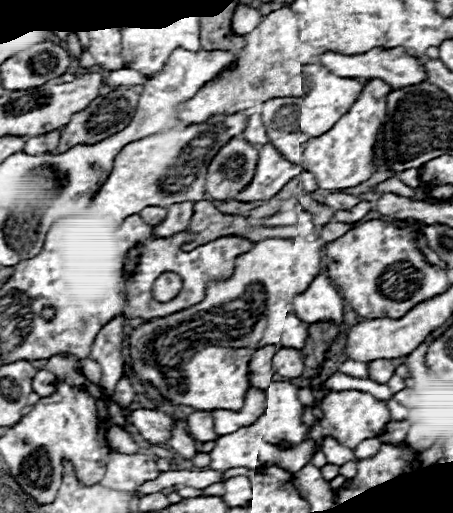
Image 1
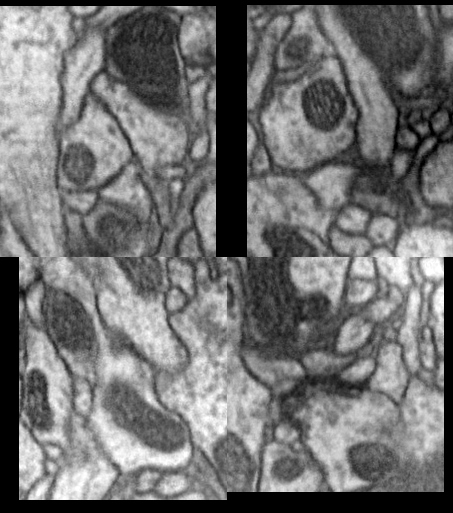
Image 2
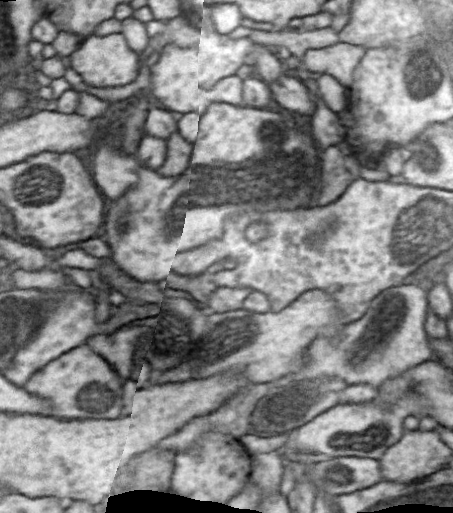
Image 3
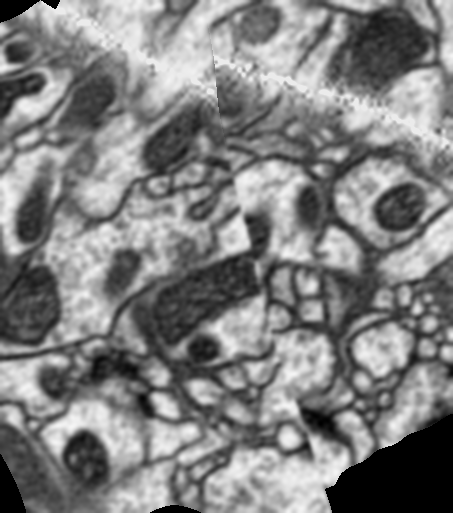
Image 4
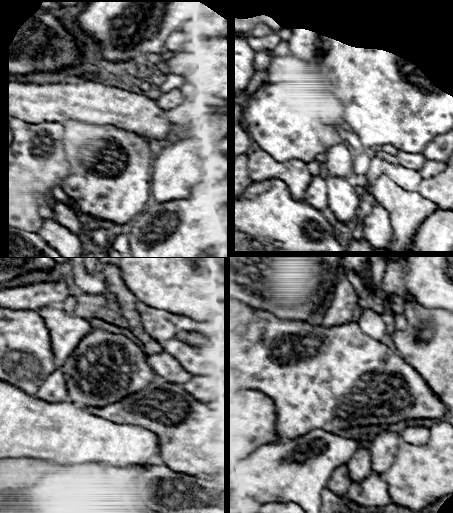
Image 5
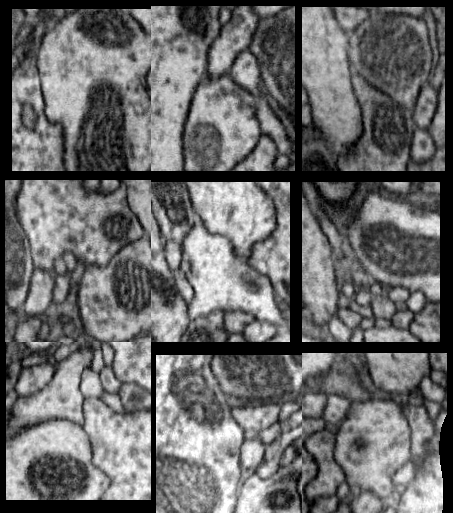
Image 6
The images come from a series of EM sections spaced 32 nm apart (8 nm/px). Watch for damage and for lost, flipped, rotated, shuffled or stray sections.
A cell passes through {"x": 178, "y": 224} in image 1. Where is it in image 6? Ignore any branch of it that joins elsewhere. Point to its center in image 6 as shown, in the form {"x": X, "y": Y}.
{"x": 426, "y": 108}

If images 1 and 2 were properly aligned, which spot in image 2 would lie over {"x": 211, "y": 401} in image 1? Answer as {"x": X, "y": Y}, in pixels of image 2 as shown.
{"x": 340, "y": 275}

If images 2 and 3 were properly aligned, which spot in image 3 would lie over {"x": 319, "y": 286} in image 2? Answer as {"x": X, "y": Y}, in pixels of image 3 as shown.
{"x": 249, "y": 132}

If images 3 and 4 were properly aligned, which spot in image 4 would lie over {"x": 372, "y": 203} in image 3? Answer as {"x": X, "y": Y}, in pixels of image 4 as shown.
{"x": 87, "y": 317}

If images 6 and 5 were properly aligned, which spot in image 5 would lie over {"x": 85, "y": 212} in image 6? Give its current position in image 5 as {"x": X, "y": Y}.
{"x": 17, "y": 164}

